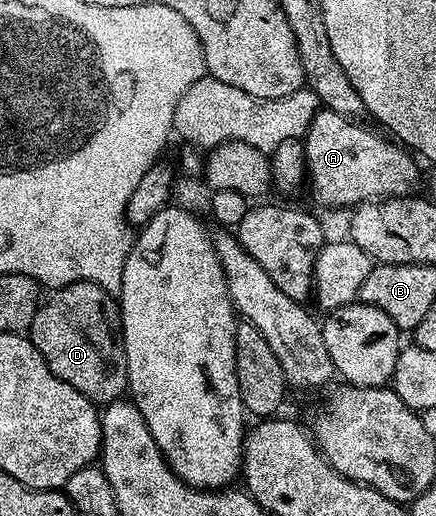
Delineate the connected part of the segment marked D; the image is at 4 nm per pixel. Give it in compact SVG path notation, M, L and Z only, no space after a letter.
M72 282L52 291L37 307L27 336L39 348L47 368L93 403L108 404L126 397L129 373L121 338L121 307L99 284Z

